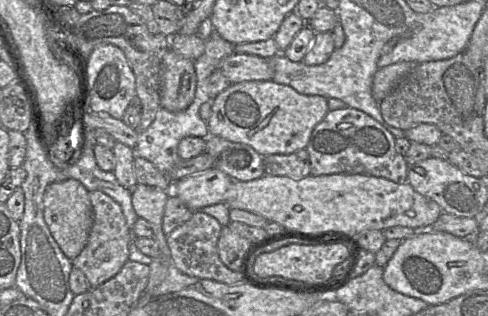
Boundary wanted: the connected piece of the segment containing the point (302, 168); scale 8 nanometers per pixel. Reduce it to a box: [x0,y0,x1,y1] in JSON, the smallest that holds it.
[263,149,310,180]

